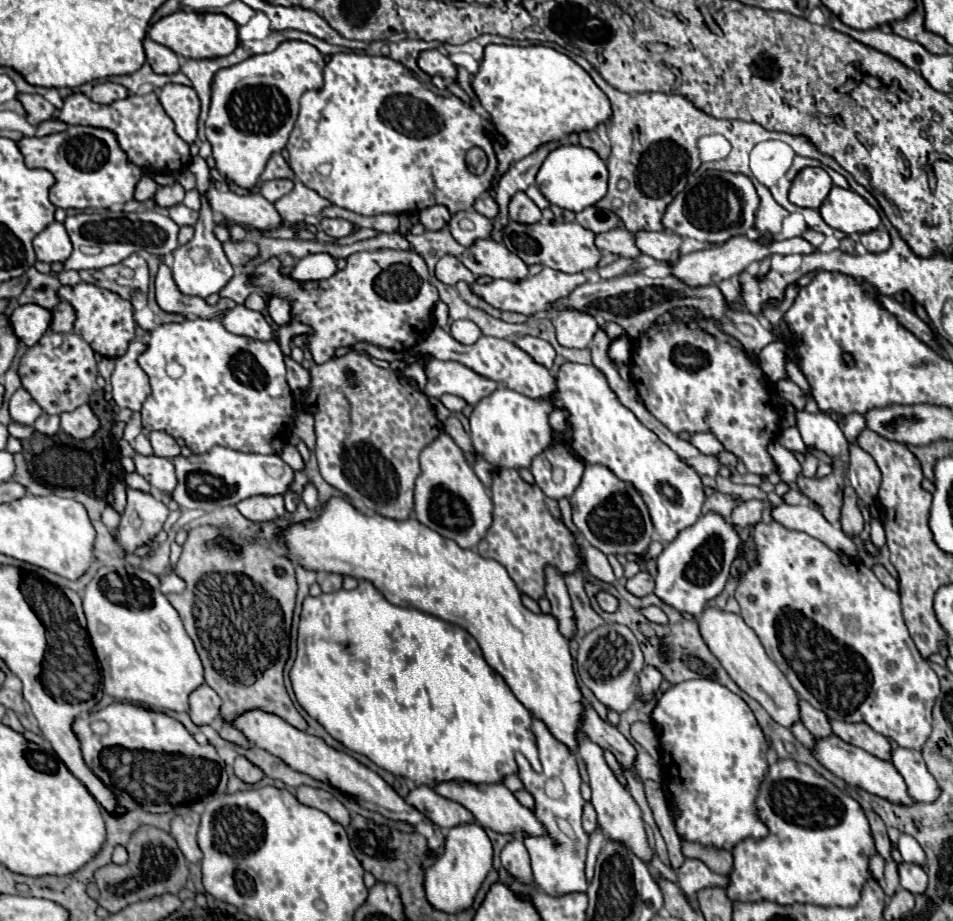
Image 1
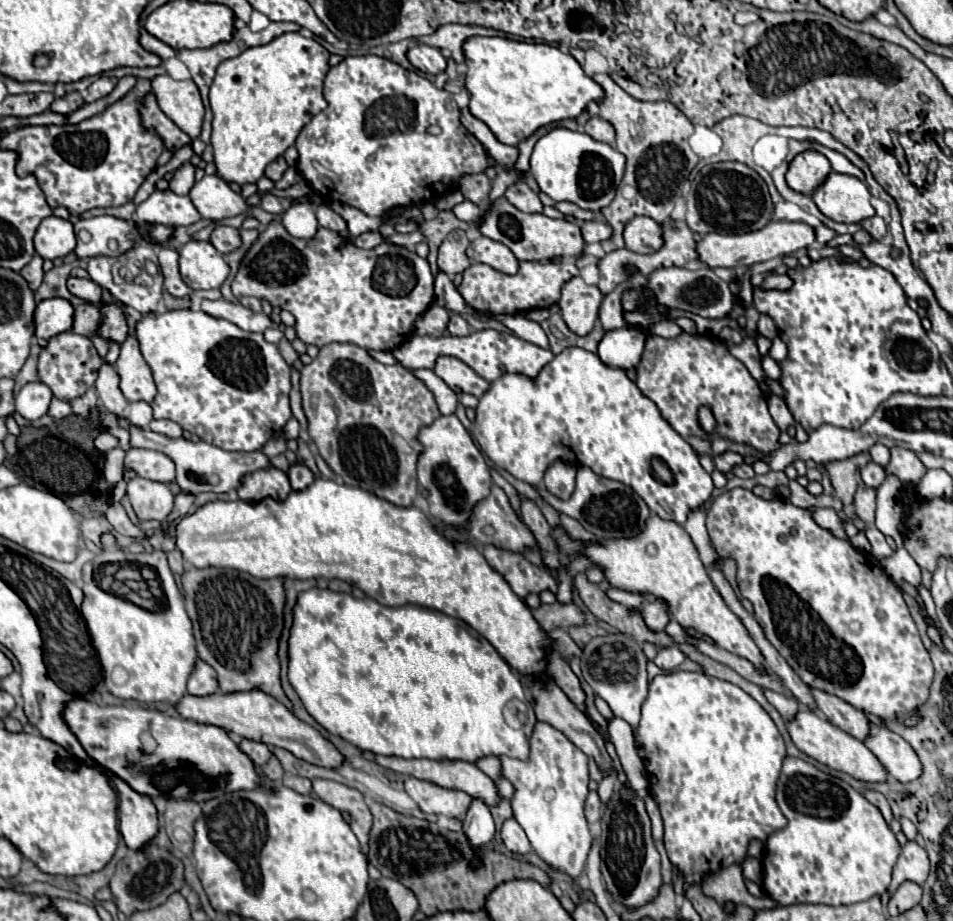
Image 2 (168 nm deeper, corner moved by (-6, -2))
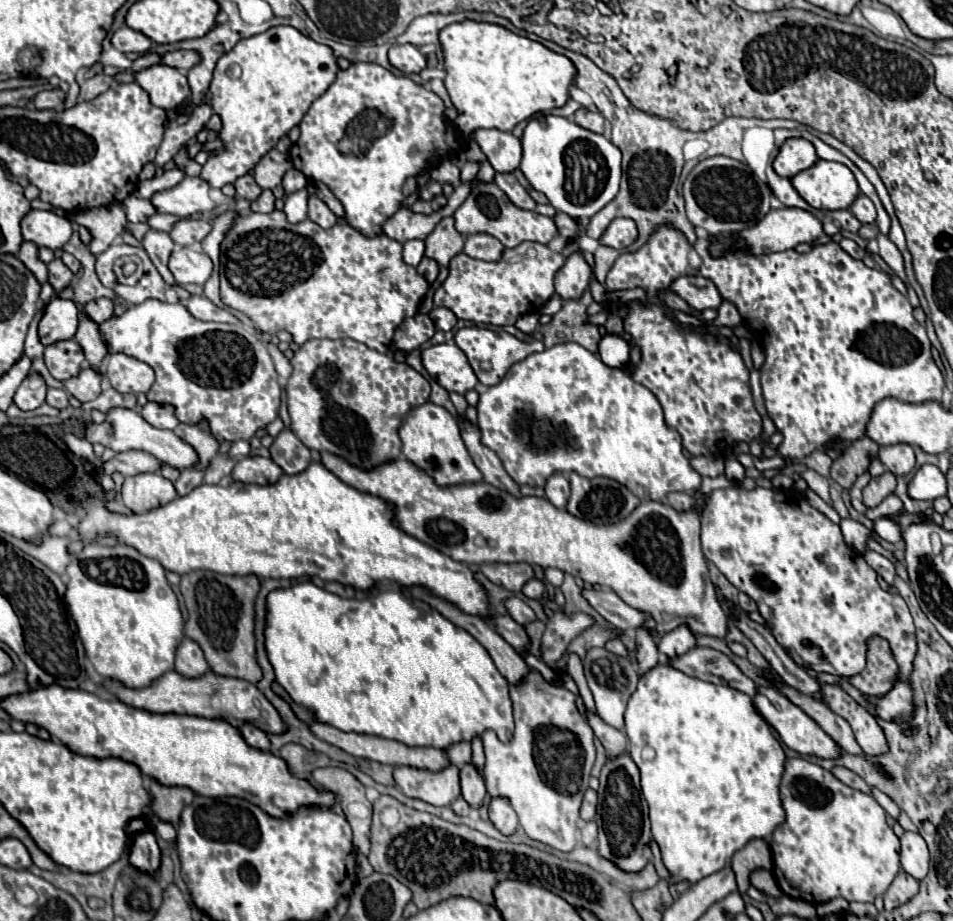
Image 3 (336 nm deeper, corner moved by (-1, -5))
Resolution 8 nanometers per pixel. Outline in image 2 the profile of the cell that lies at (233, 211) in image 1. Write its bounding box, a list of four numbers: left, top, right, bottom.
[188,176,248,220]

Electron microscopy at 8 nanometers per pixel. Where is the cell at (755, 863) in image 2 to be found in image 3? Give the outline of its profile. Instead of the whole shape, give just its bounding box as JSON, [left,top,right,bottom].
[751,869,783,897]

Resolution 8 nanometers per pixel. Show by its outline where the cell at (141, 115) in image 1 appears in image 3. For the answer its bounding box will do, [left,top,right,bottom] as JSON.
[31,89,65,109]

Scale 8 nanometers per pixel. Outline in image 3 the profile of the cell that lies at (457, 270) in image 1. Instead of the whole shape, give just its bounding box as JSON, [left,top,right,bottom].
[425,217,463,267]

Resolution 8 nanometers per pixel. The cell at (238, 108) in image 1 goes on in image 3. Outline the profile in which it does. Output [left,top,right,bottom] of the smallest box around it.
[199,27,339,187]

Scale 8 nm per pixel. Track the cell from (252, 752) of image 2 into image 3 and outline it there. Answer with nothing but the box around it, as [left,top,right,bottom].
[239,723,271,751]

